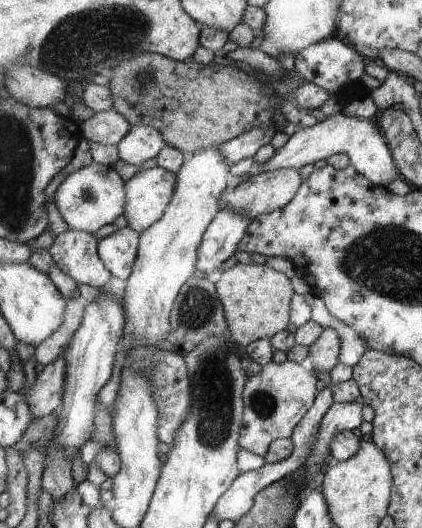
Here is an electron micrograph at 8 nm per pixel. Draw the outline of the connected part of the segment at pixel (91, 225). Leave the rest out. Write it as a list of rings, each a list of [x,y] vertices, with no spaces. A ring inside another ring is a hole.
[[[92,162],[66,176],[55,192],[54,204],[68,228],[94,235],[102,226],[112,224],[116,218],[125,216],[126,195],[127,182],[118,174],[114,165]]]

